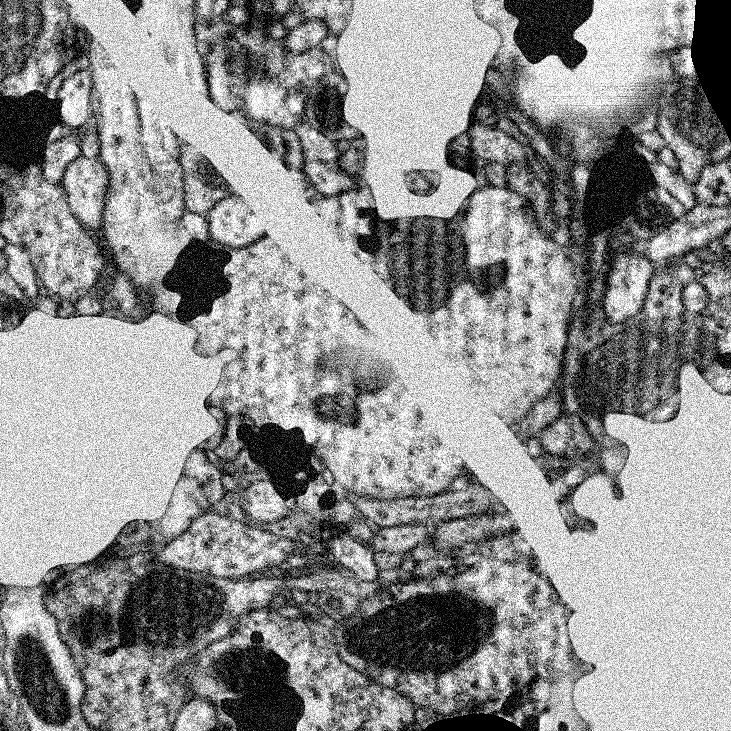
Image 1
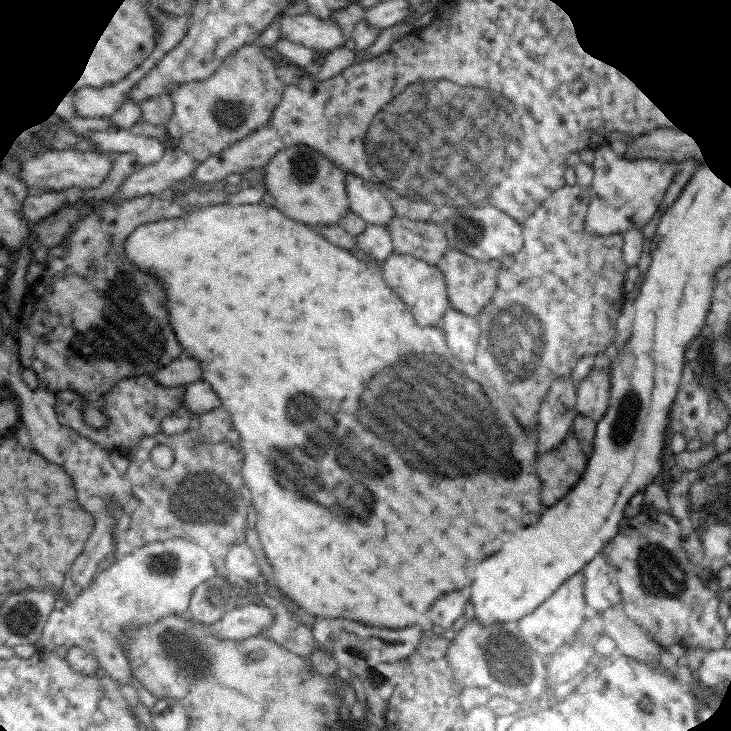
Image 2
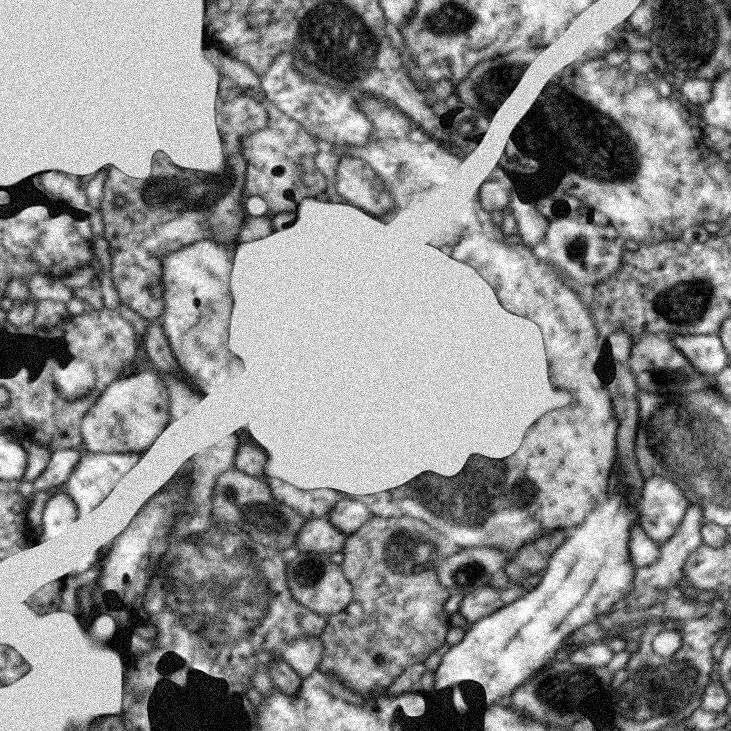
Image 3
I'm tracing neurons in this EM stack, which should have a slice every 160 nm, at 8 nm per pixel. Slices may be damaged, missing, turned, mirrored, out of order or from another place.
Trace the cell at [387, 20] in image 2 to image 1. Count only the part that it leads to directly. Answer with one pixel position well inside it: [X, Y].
[74, 106]

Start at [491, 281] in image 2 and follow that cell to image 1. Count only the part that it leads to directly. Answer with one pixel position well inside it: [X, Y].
[317, 147]

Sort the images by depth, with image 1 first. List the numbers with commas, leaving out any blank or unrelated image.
1, 3, 2

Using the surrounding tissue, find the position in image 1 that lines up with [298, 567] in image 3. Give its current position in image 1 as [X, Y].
[317, 118]

